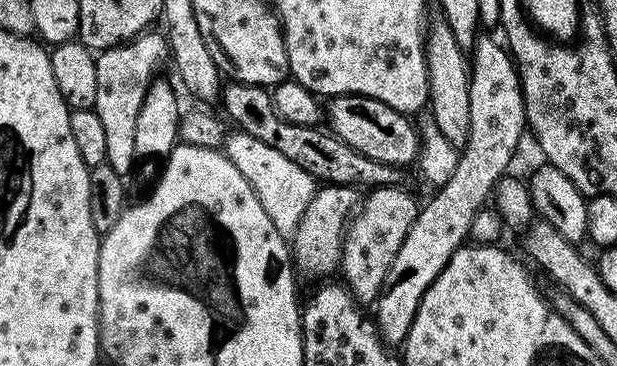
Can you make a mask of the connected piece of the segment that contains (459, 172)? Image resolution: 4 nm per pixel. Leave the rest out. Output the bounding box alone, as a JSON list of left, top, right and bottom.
[374,34,526,345]

